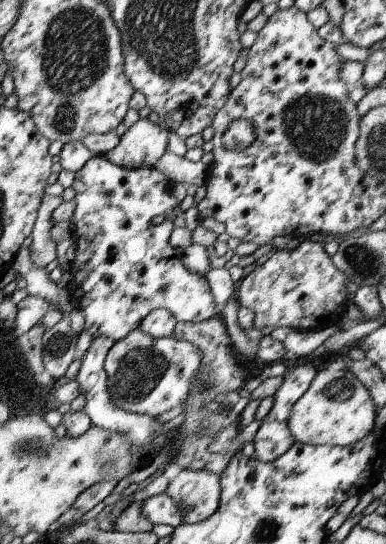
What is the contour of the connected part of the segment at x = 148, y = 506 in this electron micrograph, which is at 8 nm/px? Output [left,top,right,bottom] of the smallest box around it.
[141,492,181,528]

